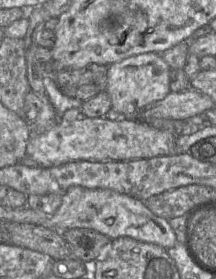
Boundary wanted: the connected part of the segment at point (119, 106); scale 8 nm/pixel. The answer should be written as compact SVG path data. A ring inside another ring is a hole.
M156 52L143 53L108 66L106 92L110 96L112 114L115 117L138 119L139 113L169 93L170 67Z

